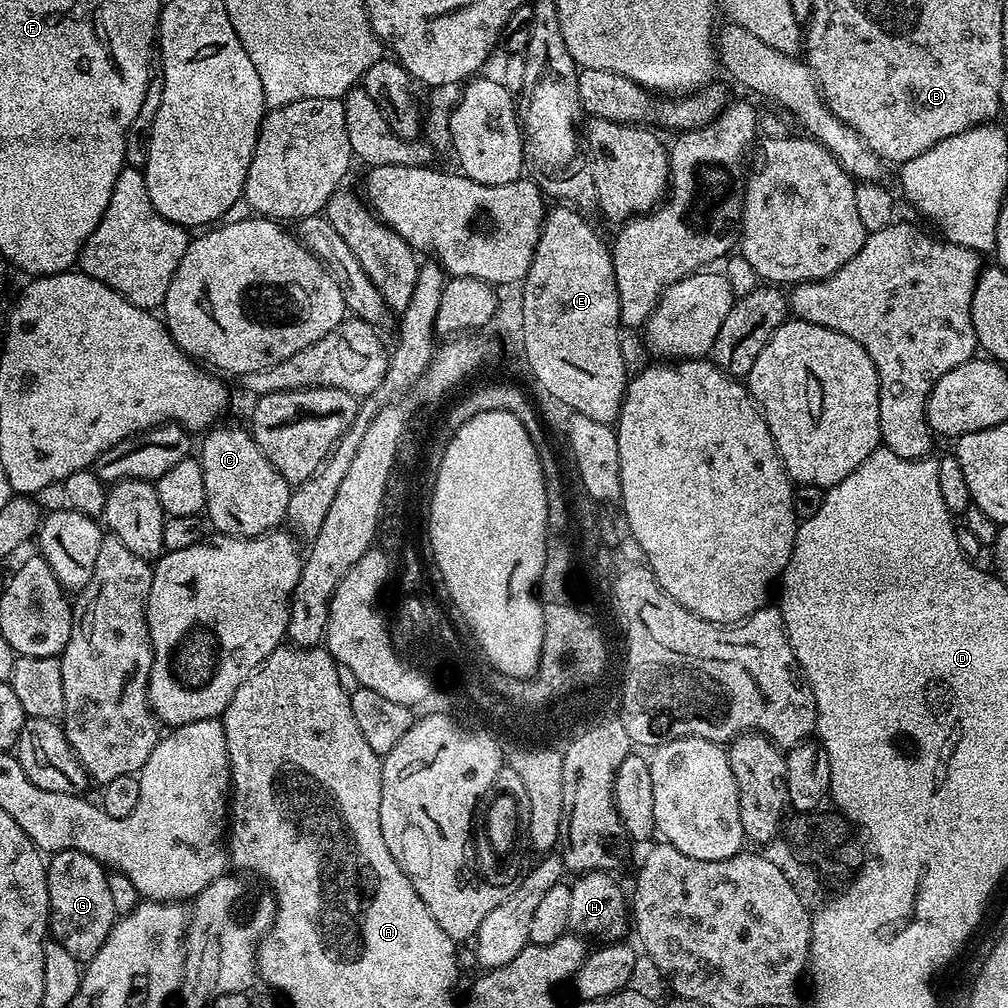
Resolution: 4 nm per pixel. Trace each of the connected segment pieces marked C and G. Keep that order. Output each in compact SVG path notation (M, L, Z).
M214 426L203 437L204 445L200 448L198 459L202 466L202 479L206 481L206 520L216 527L217 533L233 538L251 538L262 536L279 529L285 523L288 503L292 497L292 488L288 480L274 470L274 466L262 454L256 440L247 427L220 428Z
M62 850L51 853L46 864L48 870L48 926L51 939L57 940L69 954L81 962L87 962L102 950L102 942L110 934L118 919L114 898L110 898L108 872L90 854L78 850Z

